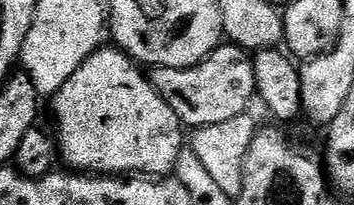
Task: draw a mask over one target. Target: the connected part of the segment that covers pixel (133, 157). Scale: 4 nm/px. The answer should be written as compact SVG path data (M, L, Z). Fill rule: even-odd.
M101 47L69 78L53 98L55 129L59 155L68 170L88 175L171 175L178 153L185 146L185 126L173 115L173 107L161 99L151 85L150 76L118 47Z

